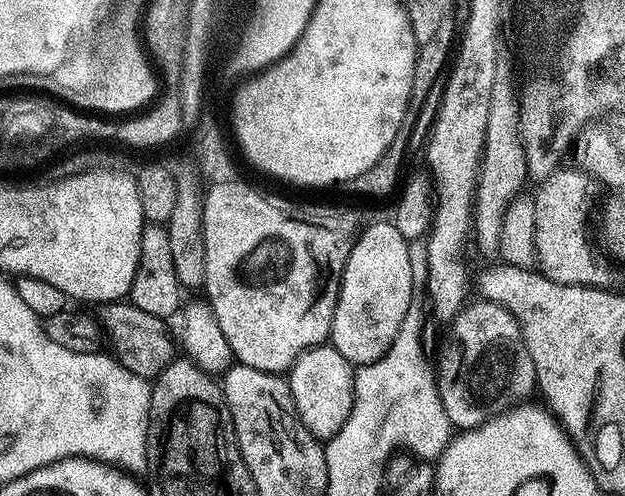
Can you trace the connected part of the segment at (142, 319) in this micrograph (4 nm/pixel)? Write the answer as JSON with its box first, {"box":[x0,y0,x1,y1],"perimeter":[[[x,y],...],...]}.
{"box":[99,302,175,381],"perimeter":[[[114,302],[112,304],[100,305],[101,320],[99,319],[99,328],[103,336],[109,339],[108,351],[114,360],[117,360],[127,370],[131,370],[131,374],[139,374],[144,380],[152,381],[160,374],[175,358],[173,352],[173,344],[175,348],[175,340],[169,337],[169,332],[165,329],[166,321],[162,317],[155,314],[143,314],[143,310],[139,310],[132,302]]]}

